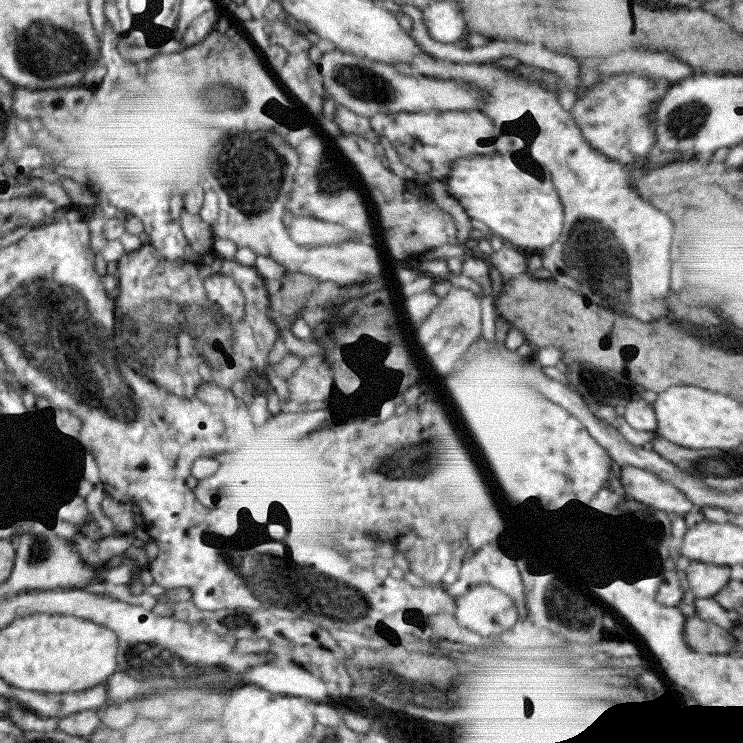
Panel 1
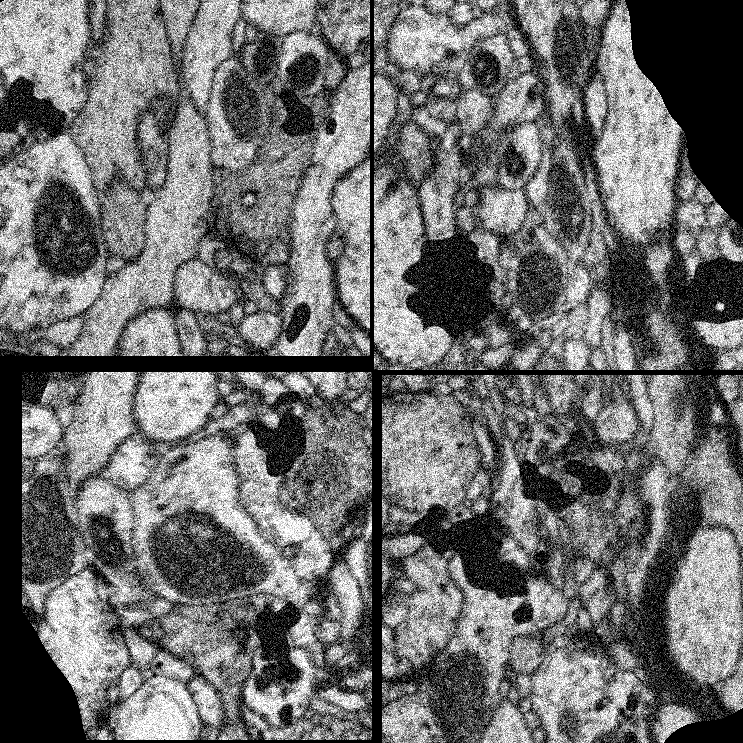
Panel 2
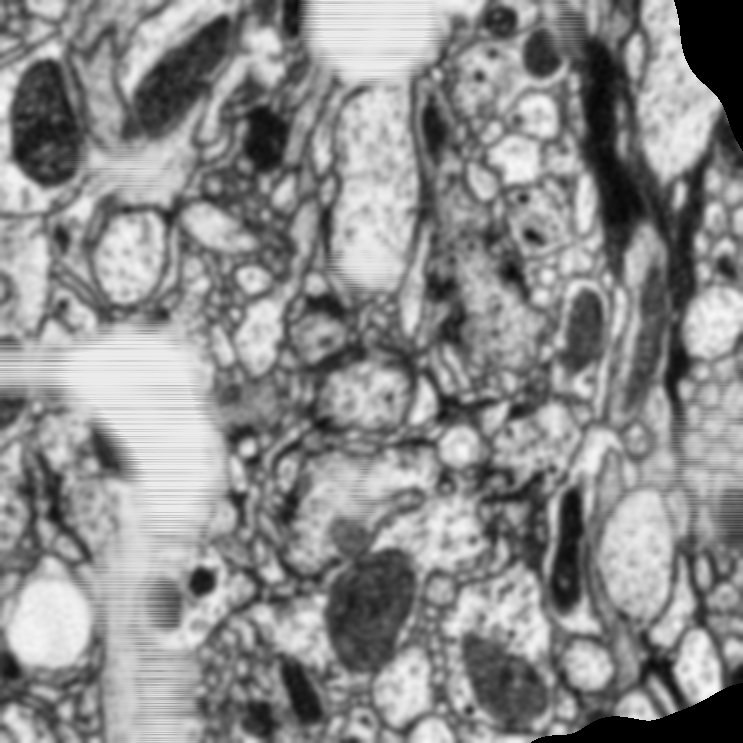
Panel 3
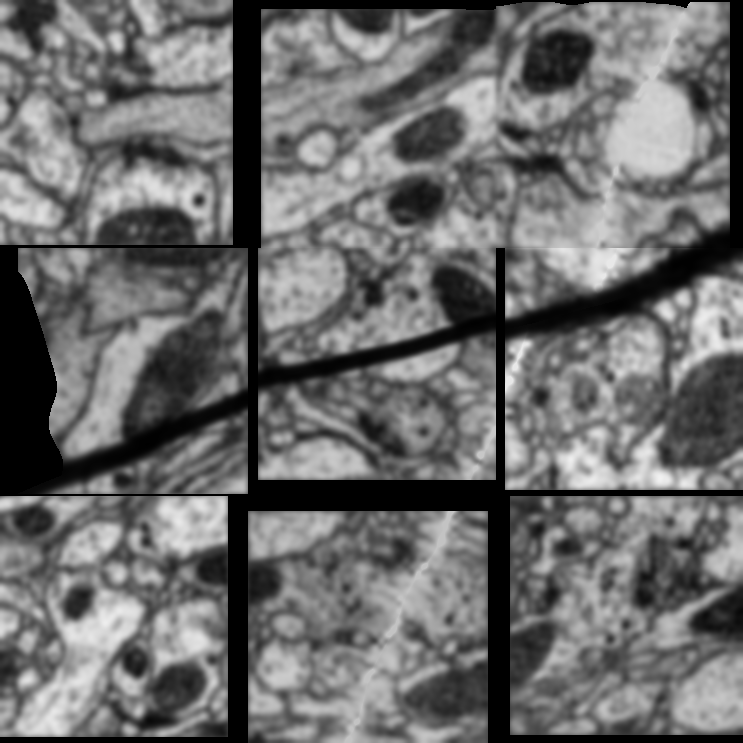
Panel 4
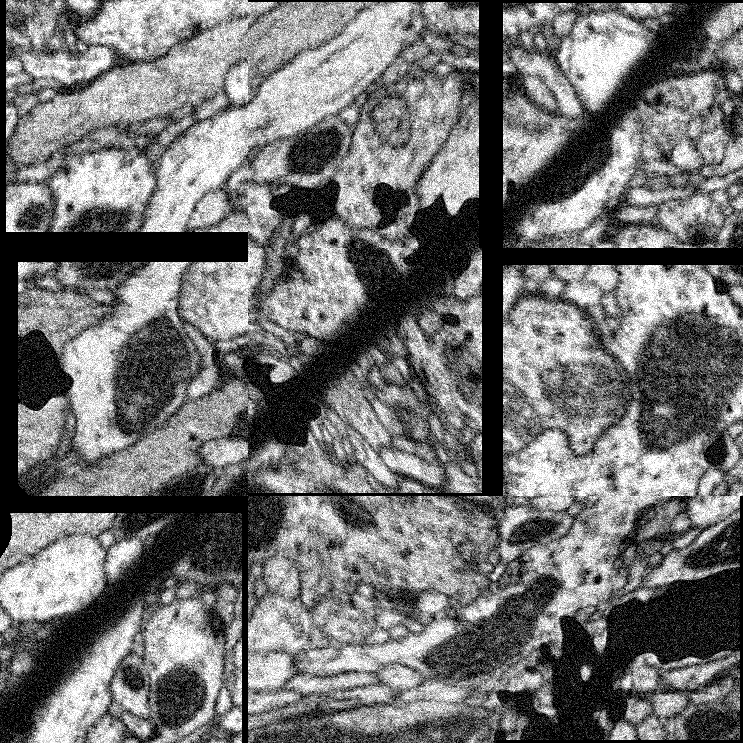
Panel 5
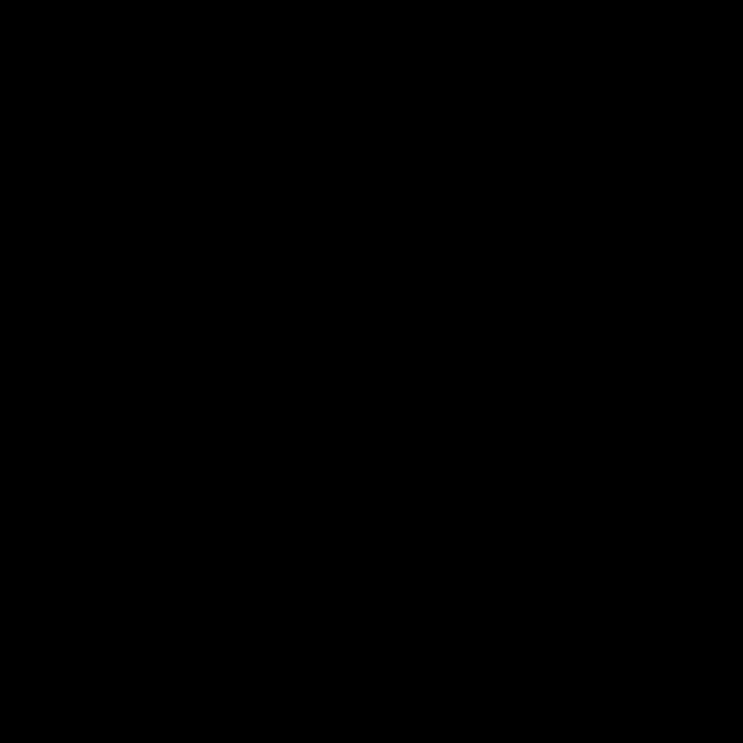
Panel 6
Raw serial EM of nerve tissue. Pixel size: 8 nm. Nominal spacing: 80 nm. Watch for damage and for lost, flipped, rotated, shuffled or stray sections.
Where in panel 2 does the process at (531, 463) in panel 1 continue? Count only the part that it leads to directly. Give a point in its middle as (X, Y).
(394, 301)

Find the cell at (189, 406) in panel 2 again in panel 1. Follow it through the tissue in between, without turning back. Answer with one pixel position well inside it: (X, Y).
(510, 194)

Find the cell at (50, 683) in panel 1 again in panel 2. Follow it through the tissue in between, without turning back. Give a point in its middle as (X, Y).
(704, 625)

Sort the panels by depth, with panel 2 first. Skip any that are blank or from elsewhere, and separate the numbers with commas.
2, 3, 4, 5, 1

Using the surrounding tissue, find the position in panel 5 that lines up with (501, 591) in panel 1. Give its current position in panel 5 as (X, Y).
(262, 656)

